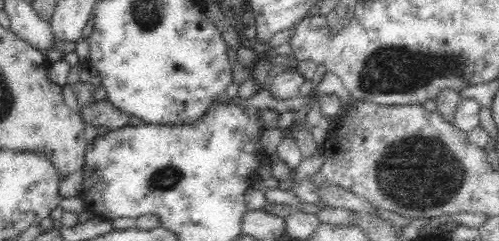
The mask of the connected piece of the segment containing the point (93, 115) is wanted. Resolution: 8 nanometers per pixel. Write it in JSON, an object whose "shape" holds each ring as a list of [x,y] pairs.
{"shape":[[[108,99],[98,100],[86,107],[81,107],[79,116],[85,125],[94,125],[96,128],[108,127],[109,131],[134,122],[130,115],[116,109]]]}

